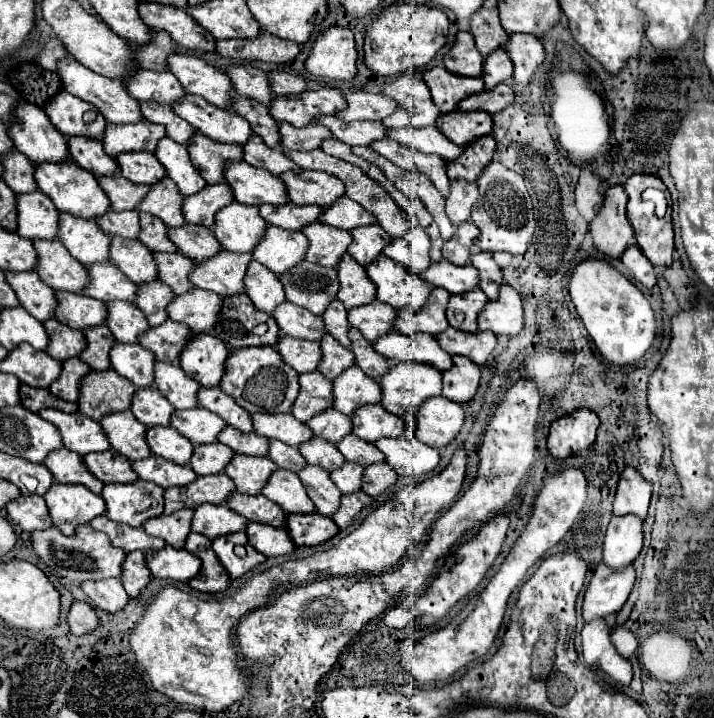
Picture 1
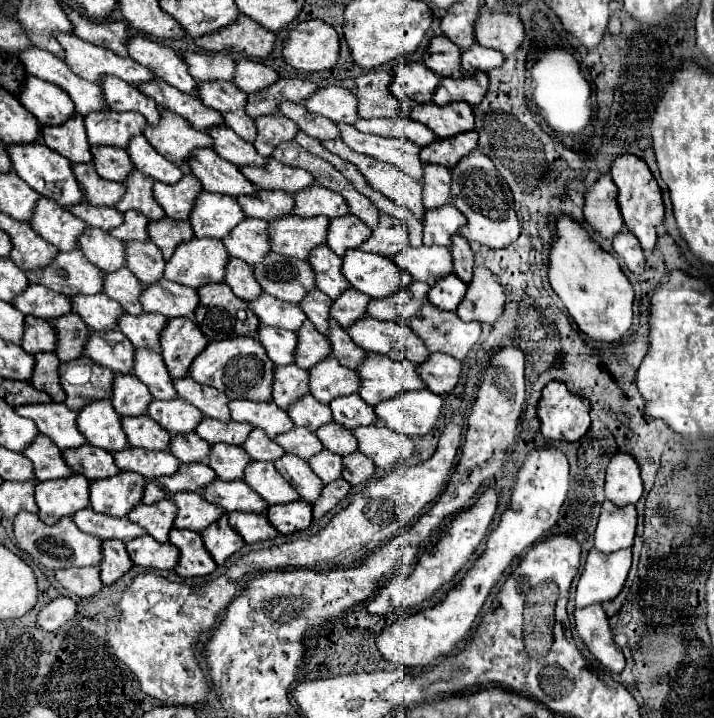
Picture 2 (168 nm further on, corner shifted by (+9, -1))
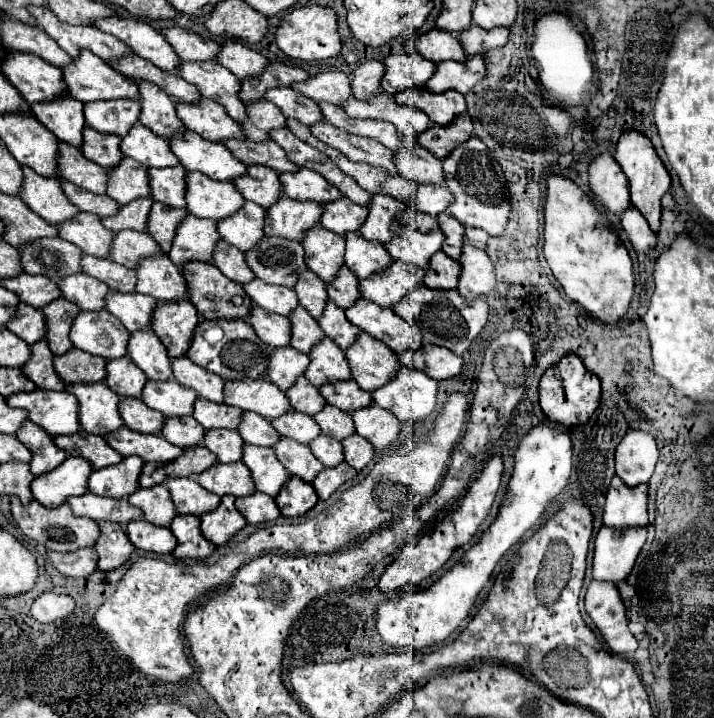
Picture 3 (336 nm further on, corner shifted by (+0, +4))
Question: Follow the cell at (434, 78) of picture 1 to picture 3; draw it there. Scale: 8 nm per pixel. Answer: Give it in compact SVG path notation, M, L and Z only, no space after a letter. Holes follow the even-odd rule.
M418 53L390 55L384 61L386 75L382 77L382 89L390 95L408 87L424 87L436 73L436 65Z

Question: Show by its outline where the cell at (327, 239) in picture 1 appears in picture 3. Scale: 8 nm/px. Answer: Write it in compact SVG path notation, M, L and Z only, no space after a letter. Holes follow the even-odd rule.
M282 197L266 213L264 233L268 237L282 237L288 241L302 241L306 233L320 223L324 207L320 203L298 203Z

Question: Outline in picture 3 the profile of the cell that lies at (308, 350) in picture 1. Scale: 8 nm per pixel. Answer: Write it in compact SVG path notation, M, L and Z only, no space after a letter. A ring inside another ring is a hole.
M252 307L252 313L250 313L248 321L252 323L254 331L258 333L258 337L266 345L270 345L274 349L290 345L292 325L290 325L290 319L288 317L274 315L270 311L262 311L260 307Z

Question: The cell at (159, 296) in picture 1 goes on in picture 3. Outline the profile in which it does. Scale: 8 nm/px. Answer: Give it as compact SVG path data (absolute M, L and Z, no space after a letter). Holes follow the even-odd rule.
M92 255L82 257L82 271L86 275L92 275L100 281L104 281L110 289L120 291L120 293L134 293L136 291L136 271L122 267L120 263L108 261L108 259L98 259Z

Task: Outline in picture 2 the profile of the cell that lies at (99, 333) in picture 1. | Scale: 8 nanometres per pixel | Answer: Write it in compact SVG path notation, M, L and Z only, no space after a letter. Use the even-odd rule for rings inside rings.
M75 312L59 316L57 320L53 320L53 328L57 334L57 348L55 348L57 358L61 362L79 358L83 354L83 344L89 334L81 316L77 316Z

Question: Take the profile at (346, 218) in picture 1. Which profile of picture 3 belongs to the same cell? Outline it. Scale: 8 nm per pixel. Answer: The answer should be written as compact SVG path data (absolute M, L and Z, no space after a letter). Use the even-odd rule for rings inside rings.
M300 169L298 173L288 173L280 177L282 177L284 195L296 201L316 201L320 205L326 205L342 197L342 193L336 187L328 185L322 175L310 169Z

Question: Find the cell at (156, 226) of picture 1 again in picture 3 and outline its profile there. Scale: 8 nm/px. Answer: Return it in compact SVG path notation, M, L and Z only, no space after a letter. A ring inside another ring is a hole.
M144 197L144 199L136 199L134 203L128 203L124 207L120 207L118 215L110 217L110 219L102 219L102 223L118 233L122 229L134 229L134 231L146 231L146 223L148 223L148 213L152 207L154 199Z

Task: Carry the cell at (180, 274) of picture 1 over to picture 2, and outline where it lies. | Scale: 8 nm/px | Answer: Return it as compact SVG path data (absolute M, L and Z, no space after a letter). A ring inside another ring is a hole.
M129 240L125 242L125 266L147 286L163 276L165 260L153 242Z

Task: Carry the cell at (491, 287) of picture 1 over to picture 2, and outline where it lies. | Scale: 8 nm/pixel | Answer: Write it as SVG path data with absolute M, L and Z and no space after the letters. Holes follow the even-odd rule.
M453 236L451 240L451 256L453 256L453 272L467 284L473 276L473 252L469 242L463 236Z

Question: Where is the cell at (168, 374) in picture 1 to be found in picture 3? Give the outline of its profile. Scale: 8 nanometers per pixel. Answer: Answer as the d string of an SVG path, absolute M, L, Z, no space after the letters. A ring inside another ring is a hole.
M154 331L132 333L128 355L152 381L168 381L172 377L168 351Z

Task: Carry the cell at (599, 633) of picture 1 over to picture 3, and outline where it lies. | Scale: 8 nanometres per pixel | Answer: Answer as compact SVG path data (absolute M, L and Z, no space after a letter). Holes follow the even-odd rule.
M592 581L586 589L584 607L598 631L602 633L606 645L616 655L628 655L638 649L638 641L628 629L626 607L620 599L616 585Z

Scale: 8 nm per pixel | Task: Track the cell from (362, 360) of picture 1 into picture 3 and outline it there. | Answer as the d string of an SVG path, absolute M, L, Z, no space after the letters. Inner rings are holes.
M332 301L326 303L324 315L322 315L322 319L318 319L318 323L320 323L320 327L324 329L324 333L326 333L332 341L338 343L338 347L340 347L342 351L346 351L348 347L352 347L354 339L358 339L358 335L360 335L358 327L354 327L354 325L346 319L344 309L340 309L340 307L338 307L336 303L332 303Z

